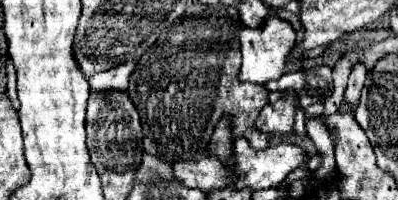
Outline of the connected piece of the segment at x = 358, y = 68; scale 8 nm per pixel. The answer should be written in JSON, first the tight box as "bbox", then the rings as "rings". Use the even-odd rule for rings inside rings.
{"bbox":[345,64,367,106],"rings":[[[355,64],[353,70],[351,70],[351,76],[349,76],[347,90],[345,90],[345,102],[347,102],[349,106],[357,106],[359,96],[361,96],[361,90],[363,90],[365,76],[367,76],[365,66],[363,66],[363,64]]]}

